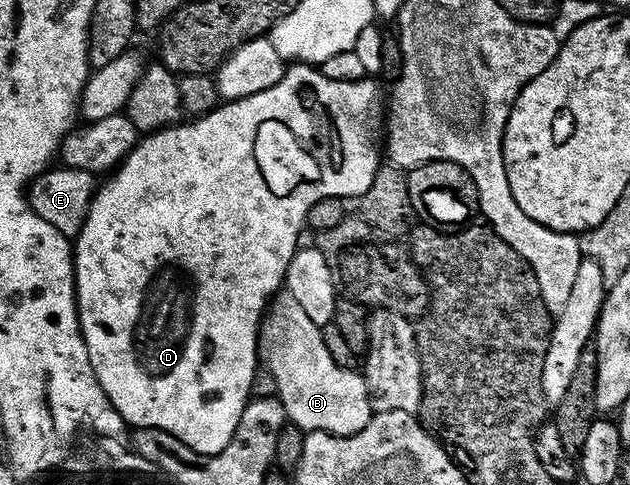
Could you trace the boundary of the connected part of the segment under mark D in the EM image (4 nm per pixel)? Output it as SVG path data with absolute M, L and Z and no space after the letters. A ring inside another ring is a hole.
M293 65L286 70L285 80L279 85L272 87L270 90L249 97L247 99L239 99L236 101L226 102L218 109L206 113L196 121L185 121L178 126L174 126L169 130L160 131L157 134L150 134L148 137L142 138L140 143L134 149L128 159L122 163L110 178L110 183L98 190L92 207L89 210L85 227L81 235L75 240L75 262L77 264L77 312L81 314L81 332L85 338L87 349L91 353L91 365L95 369L95 373L99 377L99 385L103 385L103 393L107 393L107 397L111 401L111 405L125 420L126 424L133 429L144 429L146 431L162 431L171 437L175 437L179 441L183 441L183 445L187 445L195 453L200 455L221 455L231 445L231 441L235 437L239 425L243 421L243 413L251 402L251 396L254 394L253 382L257 379L257 371L259 372L259 356L257 346L261 340L261 321L265 318L270 306L271 300L286 286L289 278L289 266L295 256L297 256L301 243L301 230L310 222L313 211L322 205L328 204L328 199L357 199L360 200L366 196L372 188L373 182L379 170L377 163L377 151L373 148L373 143L382 142L383 136L387 131L387 99L381 96L381 87L377 81L364 81L358 83L337 83L334 80L328 80L324 76L321 69L313 65Z

